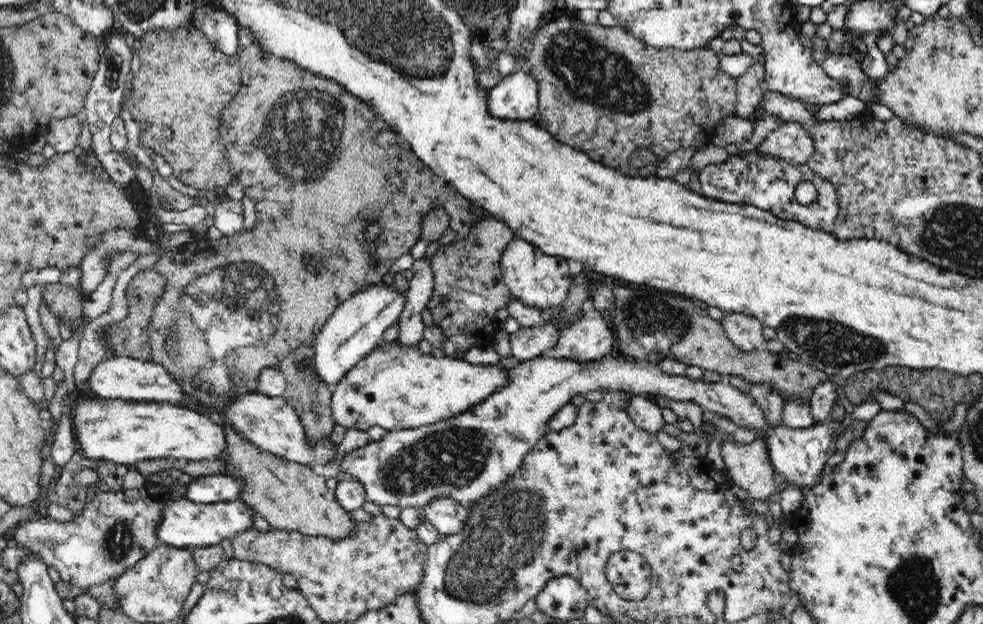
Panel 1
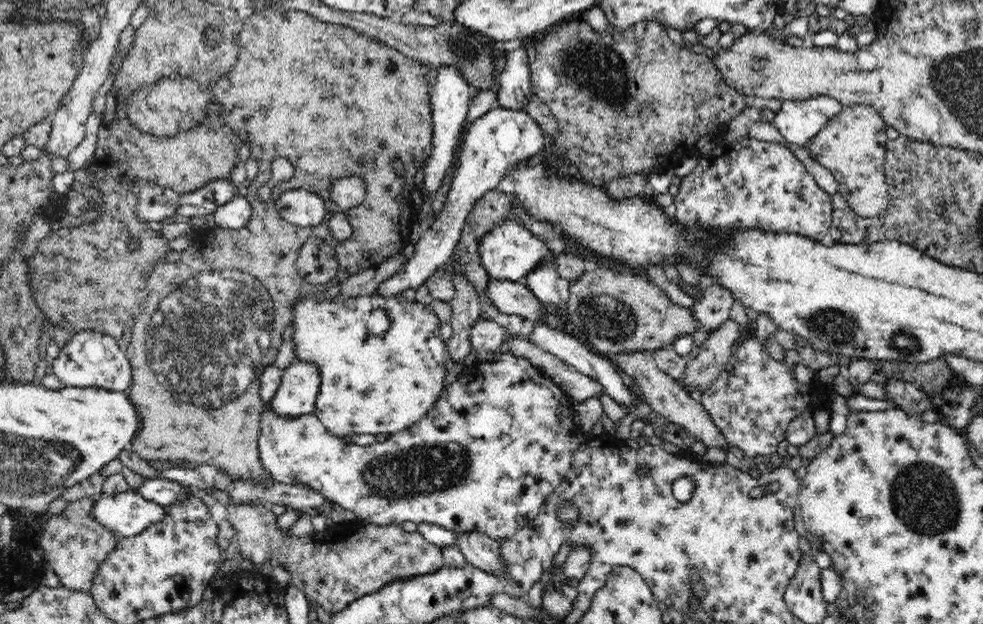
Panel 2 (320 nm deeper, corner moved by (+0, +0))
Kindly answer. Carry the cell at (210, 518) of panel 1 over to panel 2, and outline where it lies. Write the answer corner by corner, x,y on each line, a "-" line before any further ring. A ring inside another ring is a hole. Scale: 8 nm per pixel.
133,489
113,495
100,495
102,498
92,508
92,515
100,523
114,529
120,537
134,537
168,518
166,506
144,498

